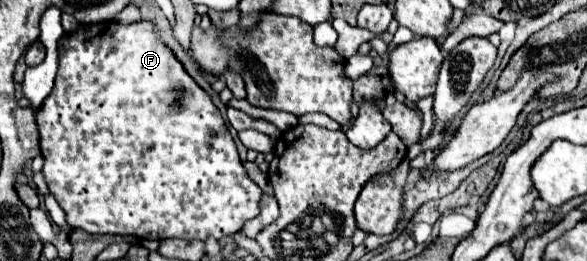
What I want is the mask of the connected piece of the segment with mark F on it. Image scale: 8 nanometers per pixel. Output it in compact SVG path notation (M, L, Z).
M103 21L95 25L81 25L69 35L63 35L57 41L59 53L59 71L55 77L53 91L45 97L41 107L35 111L35 121L39 129L41 155L45 159L43 175L49 185L49 193L57 199L61 209L65 211L67 223L73 229L83 229L87 233L111 233L111 235L133 235L139 239L167 239L179 237L185 241L205 241L207 237L221 239L225 235L237 233L245 221L253 219L259 213L259 197L261 189L249 179L235 141L219 113L213 105L211 97L193 81L193 77L185 71L183 63L173 55L173 51L161 41L159 27L153 21L135 21L129 25L121 25L117 21Z

